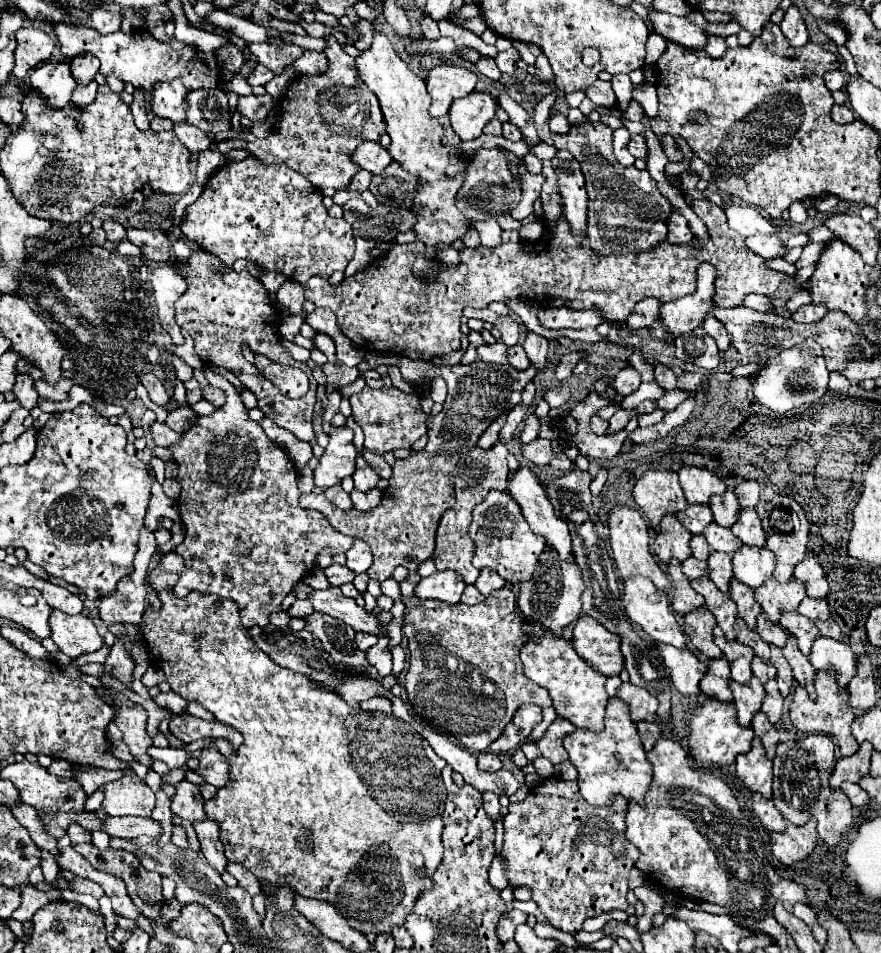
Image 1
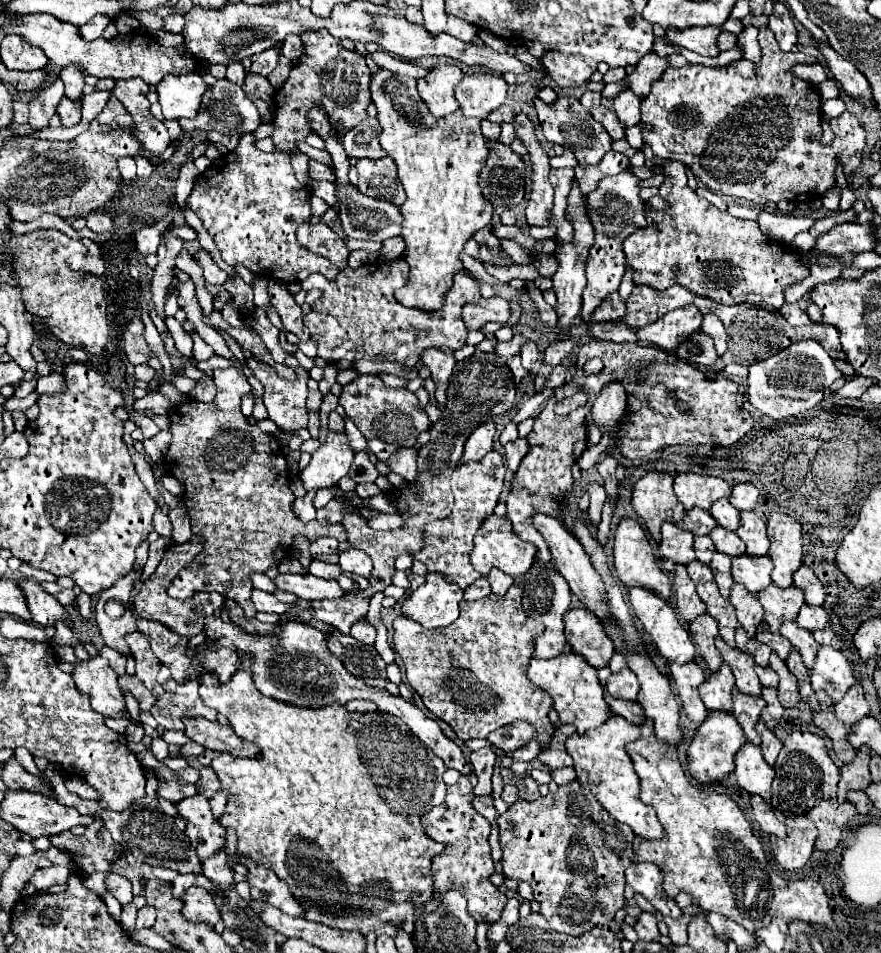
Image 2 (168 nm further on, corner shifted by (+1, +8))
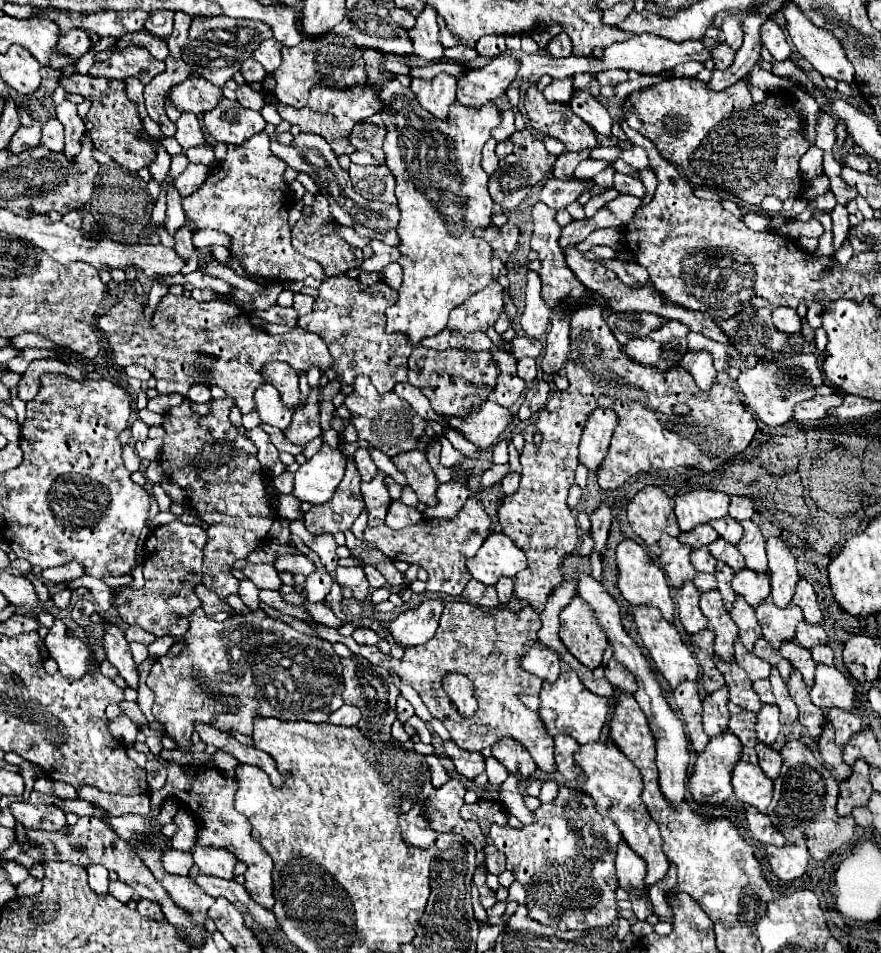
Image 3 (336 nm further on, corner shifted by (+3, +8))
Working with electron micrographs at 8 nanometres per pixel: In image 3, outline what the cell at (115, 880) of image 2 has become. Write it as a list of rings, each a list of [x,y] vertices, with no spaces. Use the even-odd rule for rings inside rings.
[[[116,881],[116,885],[112,883],[108,891],[110,891],[110,895],[112,895],[112,897],[116,897],[120,903],[130,901],[130,899],[132,899],[132,895],[134,895],[132,887],[128,887],[128,885],[126,885],[126,883],[122,883],[122,881]]]

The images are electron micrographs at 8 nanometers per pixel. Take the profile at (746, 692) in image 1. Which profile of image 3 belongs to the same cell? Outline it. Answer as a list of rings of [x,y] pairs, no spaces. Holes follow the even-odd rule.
[[[728,703],[730,709],[730,723],[728,729],[730,733],[734,733],[740,743],[742,743],[742,761],[748,761],[752,765],[758,765],[758,755],[756,755],[756,731],[754,731],[754,723],[756,723],[756,715],[734,705]]]

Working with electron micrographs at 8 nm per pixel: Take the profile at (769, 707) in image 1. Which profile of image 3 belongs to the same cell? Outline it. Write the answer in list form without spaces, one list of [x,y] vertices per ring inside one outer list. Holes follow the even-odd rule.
[[[762,705],[756,721],[756,737],[764,745],[772,745],[780,733],[778,721],[778,707],[776,705]]]

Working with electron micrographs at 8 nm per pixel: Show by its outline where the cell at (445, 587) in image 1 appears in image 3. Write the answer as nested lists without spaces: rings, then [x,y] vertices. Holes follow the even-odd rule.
[[[436,599],[436,601],[422,603],[418,609],[400,613],[390,625],[390,635],[394,637],[396,645],[406,649],[430,641],[438,627],[442,609],[444,603]]]

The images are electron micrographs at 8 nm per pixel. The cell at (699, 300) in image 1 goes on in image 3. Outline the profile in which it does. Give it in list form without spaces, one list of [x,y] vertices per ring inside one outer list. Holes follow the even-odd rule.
[[[666,321],[662,329],[628,341],[622,347],[622,353],[640,365],[652,365],[660,371],[668,371],[678,367],[678,361],[686,355],[686,335],[686,325],[680,321]]]

